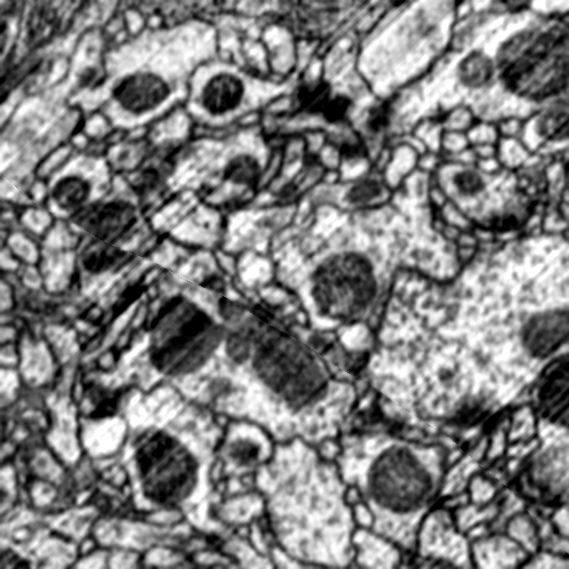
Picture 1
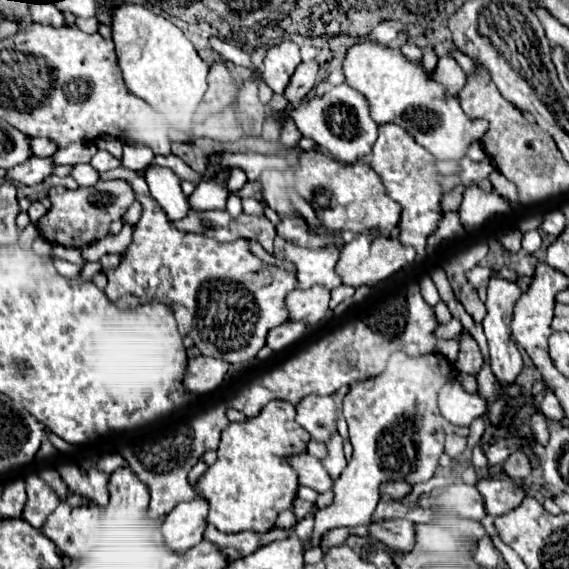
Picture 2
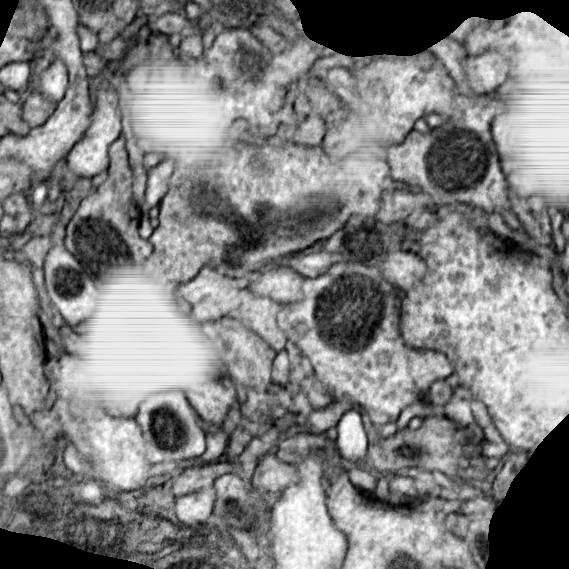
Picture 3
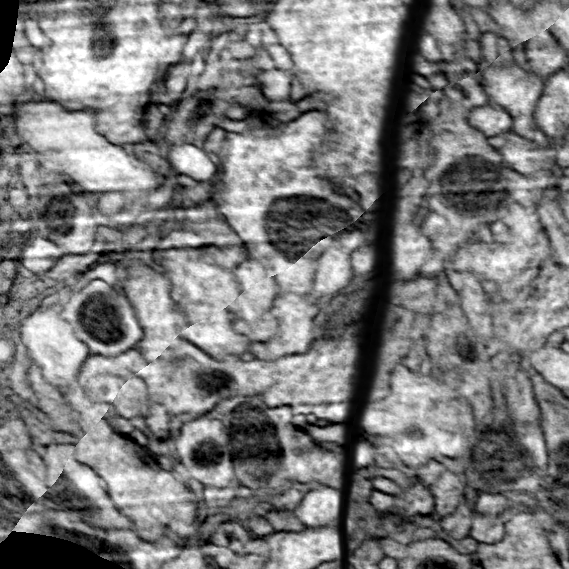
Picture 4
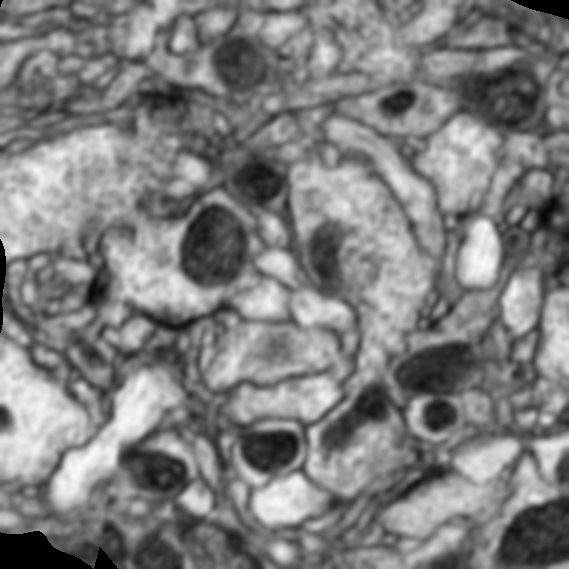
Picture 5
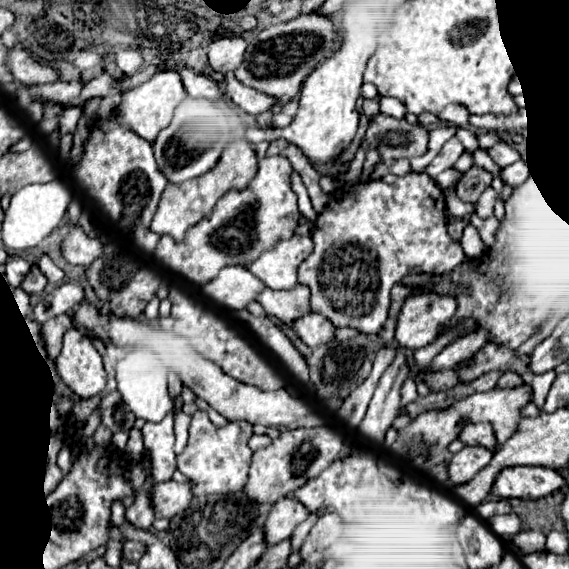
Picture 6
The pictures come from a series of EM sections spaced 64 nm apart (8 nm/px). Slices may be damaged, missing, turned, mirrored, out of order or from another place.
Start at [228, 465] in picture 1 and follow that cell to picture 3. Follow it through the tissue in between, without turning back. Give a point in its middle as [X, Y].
[310, 131]

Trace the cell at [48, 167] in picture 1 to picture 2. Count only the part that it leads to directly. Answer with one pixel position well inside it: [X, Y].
[503, 188]

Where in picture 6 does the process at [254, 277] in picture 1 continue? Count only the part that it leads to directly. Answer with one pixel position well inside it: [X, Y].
[288, 304]

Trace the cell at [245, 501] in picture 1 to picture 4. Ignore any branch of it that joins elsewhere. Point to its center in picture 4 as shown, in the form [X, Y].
[480, 314]

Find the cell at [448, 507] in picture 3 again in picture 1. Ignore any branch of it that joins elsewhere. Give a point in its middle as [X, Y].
[482, 134]

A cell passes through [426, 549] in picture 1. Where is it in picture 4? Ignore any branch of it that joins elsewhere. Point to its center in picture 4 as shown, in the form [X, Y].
[524, 157]

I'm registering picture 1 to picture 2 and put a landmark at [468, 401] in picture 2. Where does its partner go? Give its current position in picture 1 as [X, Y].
[98, 432]

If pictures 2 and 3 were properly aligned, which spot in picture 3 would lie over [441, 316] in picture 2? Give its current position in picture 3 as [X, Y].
[152, 161]

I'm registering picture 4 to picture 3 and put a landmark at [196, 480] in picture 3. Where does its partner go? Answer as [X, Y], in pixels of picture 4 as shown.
[67, 270]

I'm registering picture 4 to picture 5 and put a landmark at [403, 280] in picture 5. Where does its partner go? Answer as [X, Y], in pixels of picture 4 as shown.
[343, 391]

